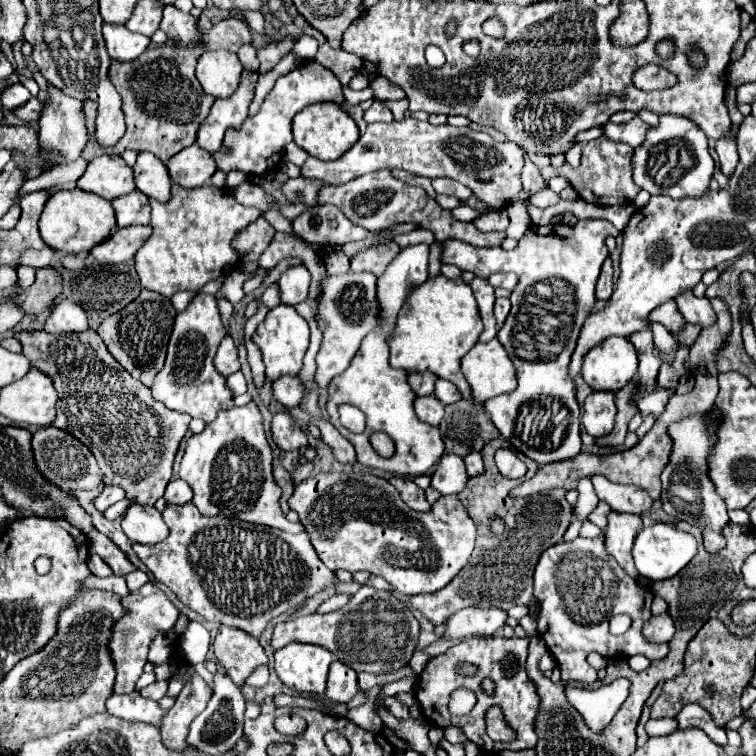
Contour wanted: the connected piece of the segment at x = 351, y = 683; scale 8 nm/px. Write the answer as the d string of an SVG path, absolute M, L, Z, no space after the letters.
M338 660L332 662L330 674L328 674L326 696L330 696L336 702L350 702L356 696L356 692L358 692L356 672Z

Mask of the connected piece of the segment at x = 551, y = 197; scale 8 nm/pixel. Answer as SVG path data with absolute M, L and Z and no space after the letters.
M550 188L540 190L540 192L536 192L536 194L530 198L530 202L532 202L532 204L536 204L536 206L540 206L540 208L554 206L558 200L560 200L560 196L558 196L556 192L552 192Z

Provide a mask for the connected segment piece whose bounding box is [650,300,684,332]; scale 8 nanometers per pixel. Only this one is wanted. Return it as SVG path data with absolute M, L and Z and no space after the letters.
M670 300L670 302L664 302L664 304L658 306L656 310L652 310L650 322L652 322L652 320L664 324L670 332L672 332L672 330L680 330L680 326L684 326L684 318L682 318L682 314L678 312L676 302L672 302L672 300Z

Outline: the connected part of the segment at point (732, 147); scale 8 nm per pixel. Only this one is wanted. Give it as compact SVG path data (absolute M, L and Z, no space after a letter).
M724 138L724 142L716 142L716 152L720 156L722 164L722 174L730 178L738 166L738 152L736 152L736 140L734 138Z

